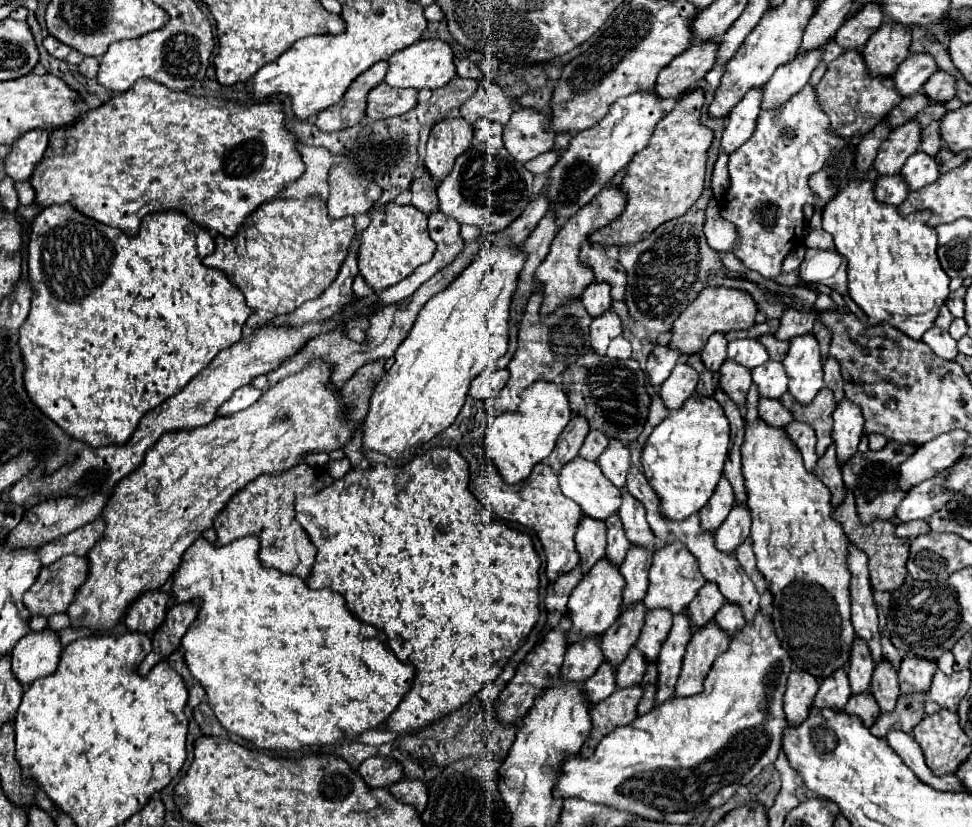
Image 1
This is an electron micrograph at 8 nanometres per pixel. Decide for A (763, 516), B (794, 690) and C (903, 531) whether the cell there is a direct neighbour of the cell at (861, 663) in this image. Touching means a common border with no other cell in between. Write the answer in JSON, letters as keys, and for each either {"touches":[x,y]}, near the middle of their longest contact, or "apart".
{"A":{"touches":[865,644]},"B":"apart","C":"apart"}

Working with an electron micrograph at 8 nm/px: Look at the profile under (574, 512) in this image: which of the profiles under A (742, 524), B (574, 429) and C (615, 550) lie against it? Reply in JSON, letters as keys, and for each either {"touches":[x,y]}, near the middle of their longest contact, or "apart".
{"A":"apart","B":{"touches":[552,468]},"C":"apart"}

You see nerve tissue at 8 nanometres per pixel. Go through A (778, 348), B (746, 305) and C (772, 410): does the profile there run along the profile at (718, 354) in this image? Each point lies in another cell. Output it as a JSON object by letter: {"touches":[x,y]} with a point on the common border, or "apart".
{"A":"apart","B":{"touches":[711,335]},"C":"apart"}

